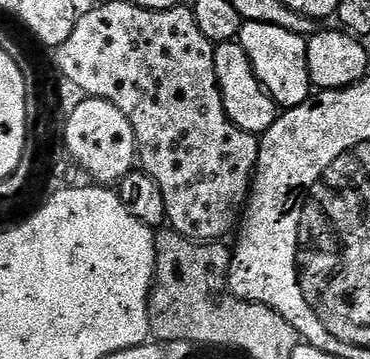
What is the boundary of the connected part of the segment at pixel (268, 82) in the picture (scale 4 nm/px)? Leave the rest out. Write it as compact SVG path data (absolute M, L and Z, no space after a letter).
M245 21L238 38L240 45L250 55L250 63L263 83L264 90L276 100L281 110L293 109L313 96L314 86L308 66L308 43L303 36L268 22Z

